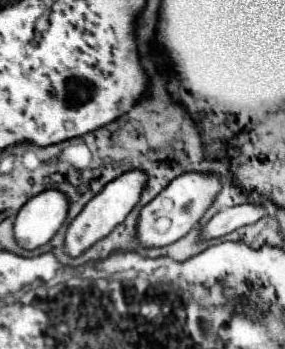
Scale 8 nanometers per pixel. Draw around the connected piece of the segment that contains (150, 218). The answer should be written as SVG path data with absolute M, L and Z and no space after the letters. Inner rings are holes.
M184 173L176 177L160 195L156 195L142 211L138 217L136 225L136 241L150 249L150 247L166 247L178 239L182 239L194 225L200 221L208 205L214 201L216 193L220 191L220 179L210 173Z

